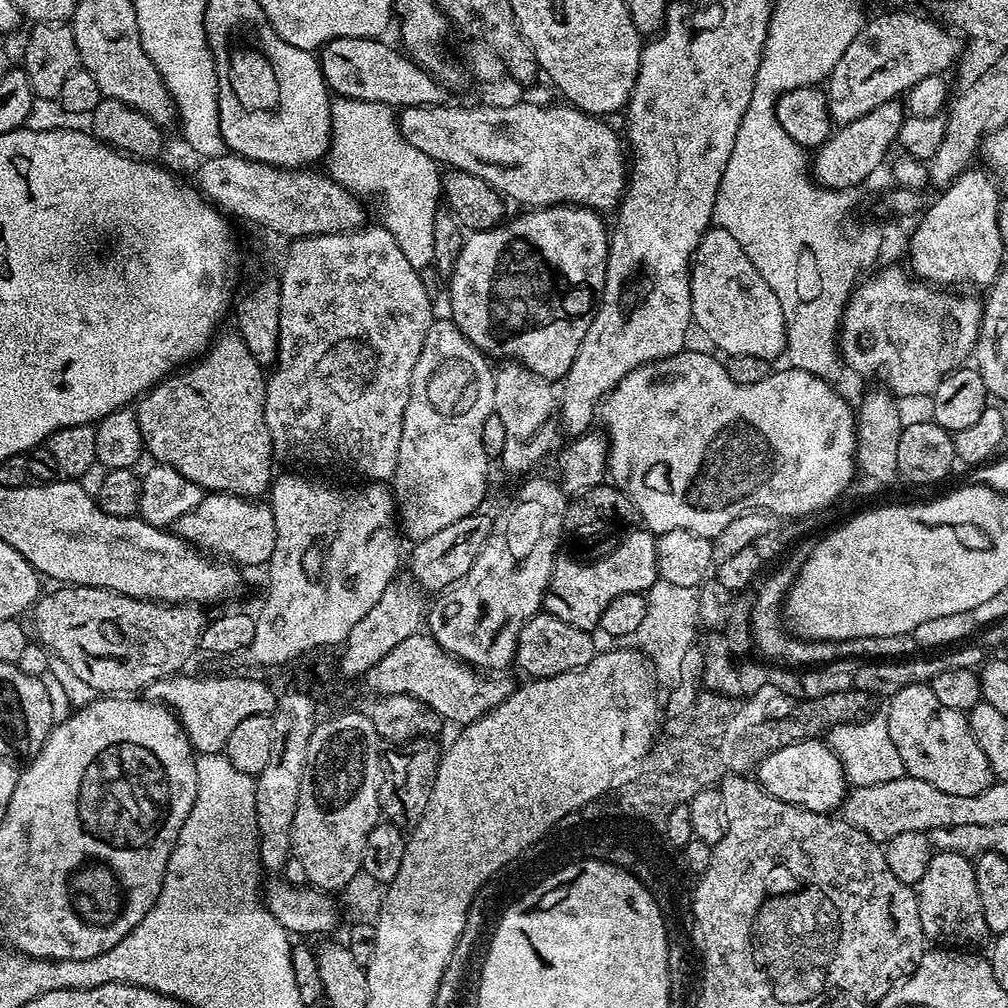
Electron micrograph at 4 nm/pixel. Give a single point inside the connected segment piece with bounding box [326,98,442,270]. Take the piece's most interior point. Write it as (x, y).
(367, 155)

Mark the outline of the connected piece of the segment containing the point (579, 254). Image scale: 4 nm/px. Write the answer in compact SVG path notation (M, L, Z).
M540 206L535 210L524 210L521 216L516 216L512 221L501 223L495 228L487 228L481 232L469 231L456 261L452 264L452 277L448 280L448 308L450 319L456 324L466 339L474 347L481 350L500 348L504 344L504 332L508 332L508 340L516 348L524 348L522 363L524 367L541 379L556 382L568 373L574 358L578 354L578 346L582 346L582 338L590 326L594 315L594 306L599 305L600 296L604 292L606 282L606 266L608 265L609 229L604 229L601 213L594 212L583 206Z

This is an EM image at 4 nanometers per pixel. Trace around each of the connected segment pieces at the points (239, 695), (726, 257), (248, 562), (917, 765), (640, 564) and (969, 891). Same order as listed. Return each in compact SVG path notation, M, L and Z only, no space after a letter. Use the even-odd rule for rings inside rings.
M173 674L155 684L149 684L146 692L153 701L163 702L176 714L193 749L200 754L223 753L234 726L251 716L266 716L276 709L277 693L268 684L251 680L248 674L228 676L204 676L195 680L185 674Z
M712 226L704 233L690 268L690 298L694 324L706 332L716 350L724 351L725 357L738 354L754 354L754 358L775 361L776 355L785 351L786 330L784 315L776 291L766 284L766 279L755 269L742 246L726 230Z
M229 492L206 494L202 502L190 510L190 514L176 520L175 535L185 544L213 557L223 558L241 569L267 565L274 551L275 520L271 507L260 503L264 502L253 502L248 498L232 496Z
M927 683L906 685L894 693L887 704L890 742L894 742L907 775L922 778L922 782L930 782L930 786L938 786L938 790L946 790L946 794L959 796L973 796L993 783L993 770L972 733L967 715L942 706Z
M647 530L632 532L609 556L604 556L601 560L592 560L589 564L583 564L580 560L560 560L557 559L552 566L552 576L548 579L546 591L544 593L543 607L552 615L562 618L570 626L574 626L583 632L592 632L599 625L602 618L602 610L618 598L618 594L634 594L635 592L644 594L652 588L658 581L658 569L656 566L656 541L657 537Z
M936 850L929 855L928 865L918 882L920 921L927 935L936 940L972 940L975 936L989 935L986 918L982 918L982 902L978 899L978 882L974 882L975 863L963 852Z

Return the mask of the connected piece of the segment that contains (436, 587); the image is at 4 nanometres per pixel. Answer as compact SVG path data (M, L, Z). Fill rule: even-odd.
M475 512L466 518L460 518L457 522L450 523L445 529L438 530L437 534L432 534L430 538L417 541L413 545L410 570L414 574L420 574L419 587L423 591L441 592L450 585L459 583L469 572L470 566L479 561L478 556L486 540L491 532L494 532L493 517L482 513Z

